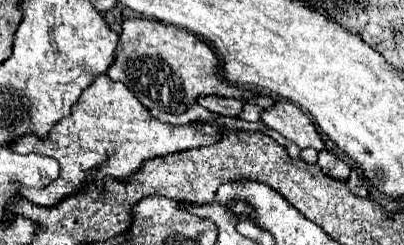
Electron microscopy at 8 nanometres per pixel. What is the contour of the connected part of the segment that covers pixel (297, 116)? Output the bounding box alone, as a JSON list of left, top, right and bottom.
[261,100,325,152]

